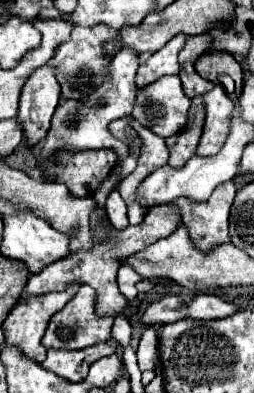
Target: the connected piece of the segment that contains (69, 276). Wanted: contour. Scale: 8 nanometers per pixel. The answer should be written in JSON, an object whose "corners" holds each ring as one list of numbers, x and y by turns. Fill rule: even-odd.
{"corners":[[159,204,159,206,153,206,147,212,145,220,137,226,127,226,125,230,119,230,119,232,97,230,95,238,99,240,99,244,93,250,71,252,67,258,61,258,61,260,49,264,47,268,43,268,39,274,31,274,29,282,25,286,25,294,45,294,49,290,61,290,63,286,67,286,71,282,81,282,81,284,89,284,91,288,97,290,97,302,95,302,95,312,97,314,117,316,117,314,125,312,127,316,133,316,137,312,139,302,135,300,133,306,127,306,125,296,117,288,119,260,143,250,147,244,153,244,159,238,165,238,165,236,173,234,179,228,179,224,181,224,181,210,175,204]]}

